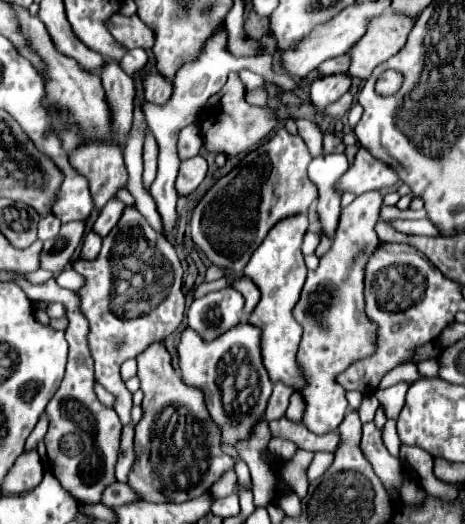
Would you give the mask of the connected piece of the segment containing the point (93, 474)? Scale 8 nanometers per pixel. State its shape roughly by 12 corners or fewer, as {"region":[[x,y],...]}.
{"region":[[16,283],[68,313],[68,365],[46,407],[52,473],[82,503],[114,475],[120,419],[94,393],[76,291]]}

